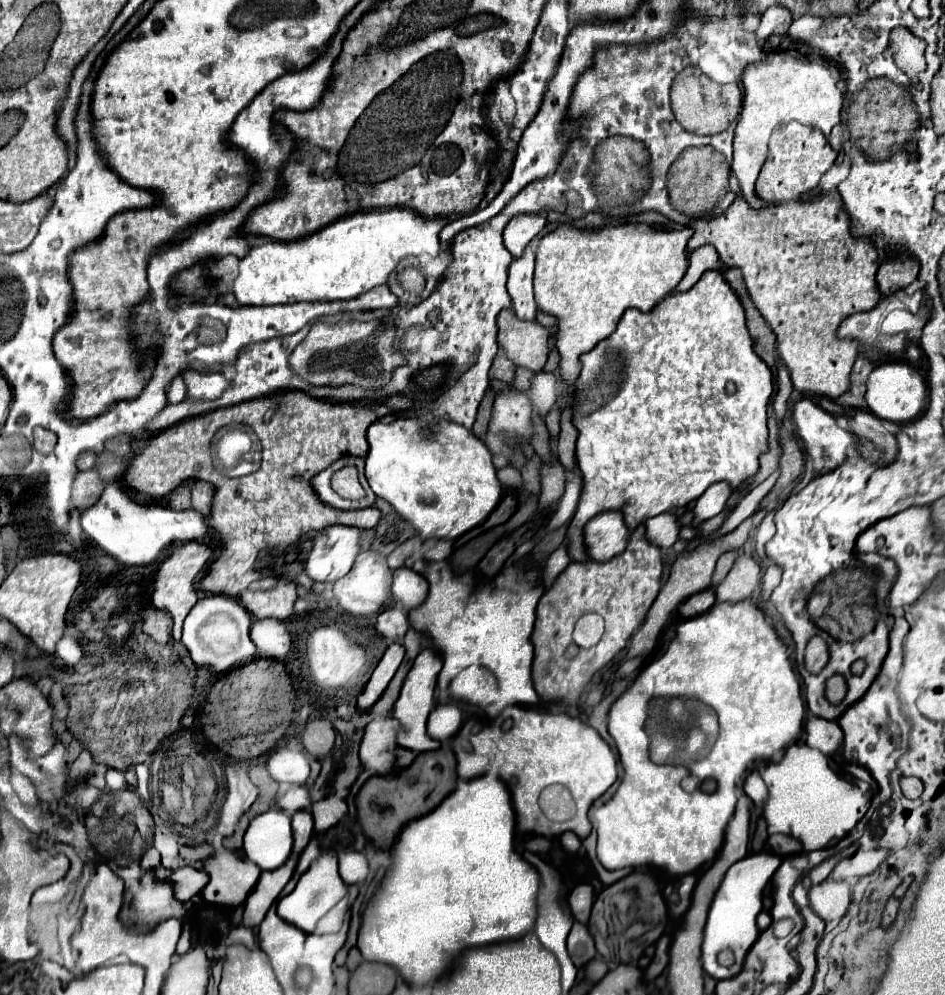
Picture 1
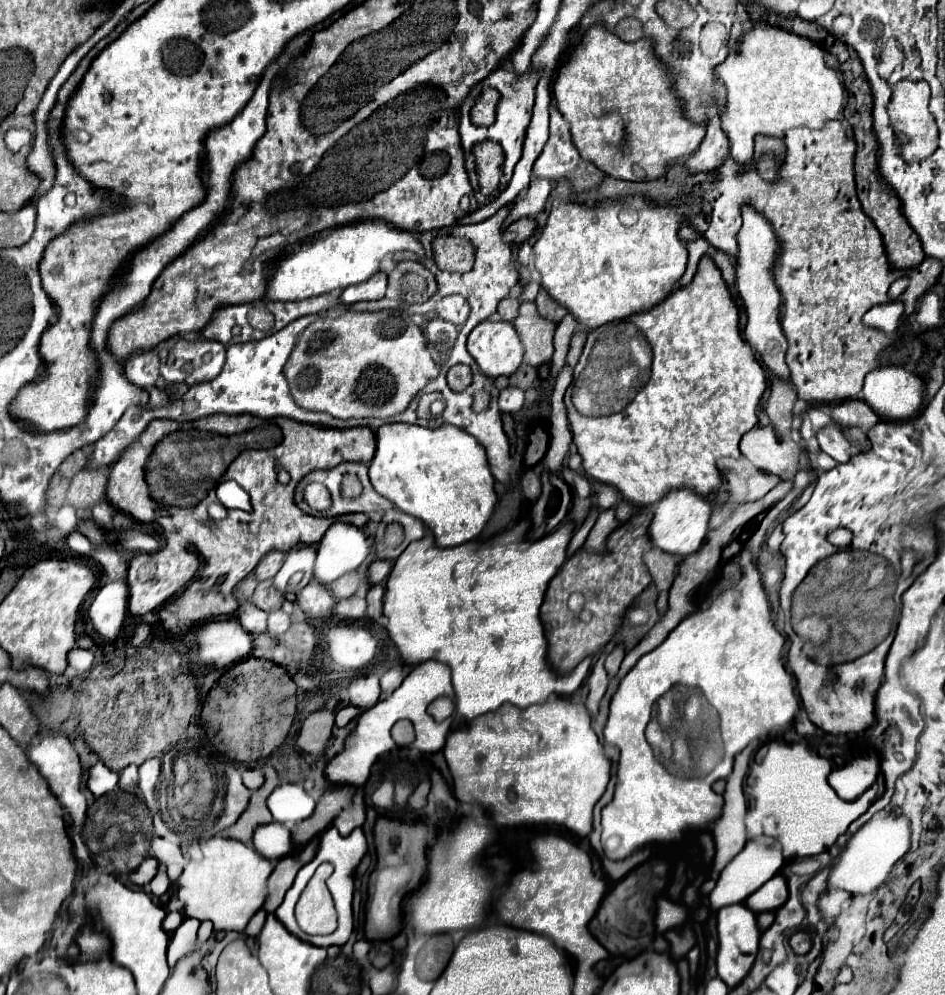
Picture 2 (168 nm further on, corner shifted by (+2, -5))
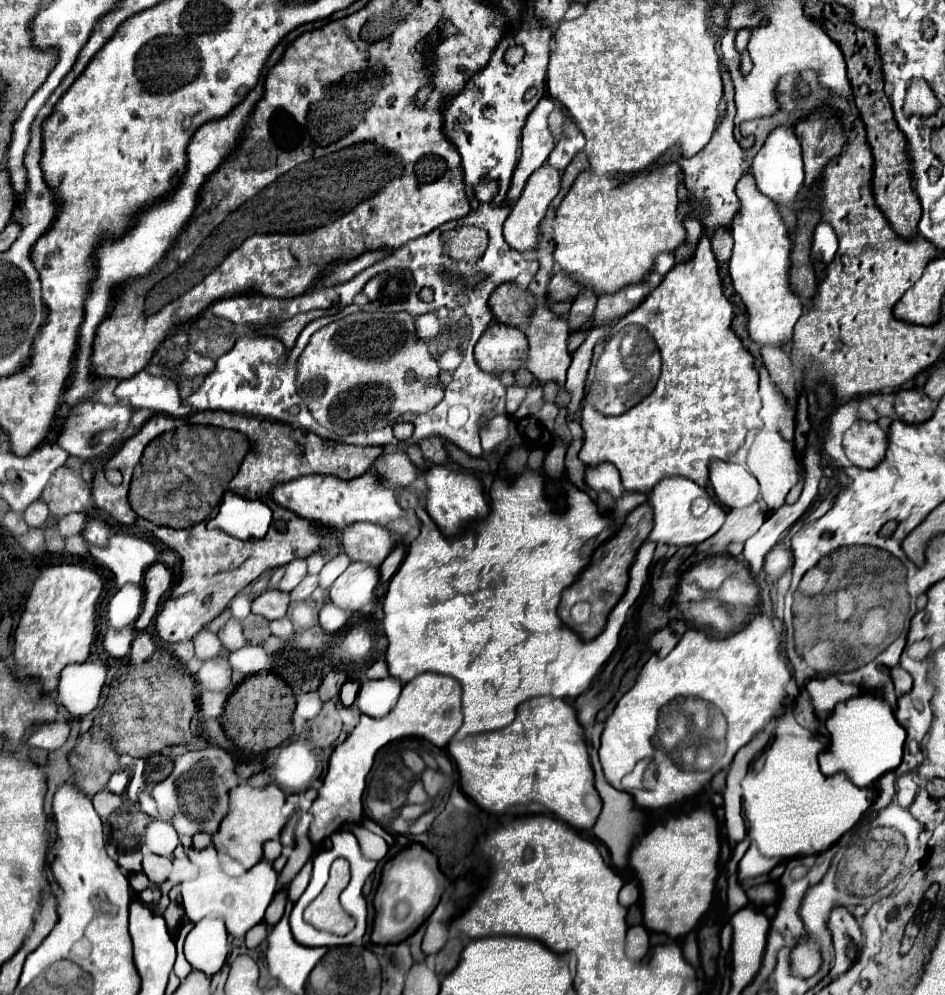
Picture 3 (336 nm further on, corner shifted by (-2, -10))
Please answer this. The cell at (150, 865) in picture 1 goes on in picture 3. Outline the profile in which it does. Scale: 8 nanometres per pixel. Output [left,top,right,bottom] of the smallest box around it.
[129,872,149,894]

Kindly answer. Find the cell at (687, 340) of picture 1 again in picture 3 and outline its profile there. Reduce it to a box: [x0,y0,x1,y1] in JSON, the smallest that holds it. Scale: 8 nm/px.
[579,232,761,494]

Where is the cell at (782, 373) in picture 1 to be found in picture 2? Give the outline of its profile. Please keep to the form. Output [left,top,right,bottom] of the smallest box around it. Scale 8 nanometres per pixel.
[735,205,789,381]

